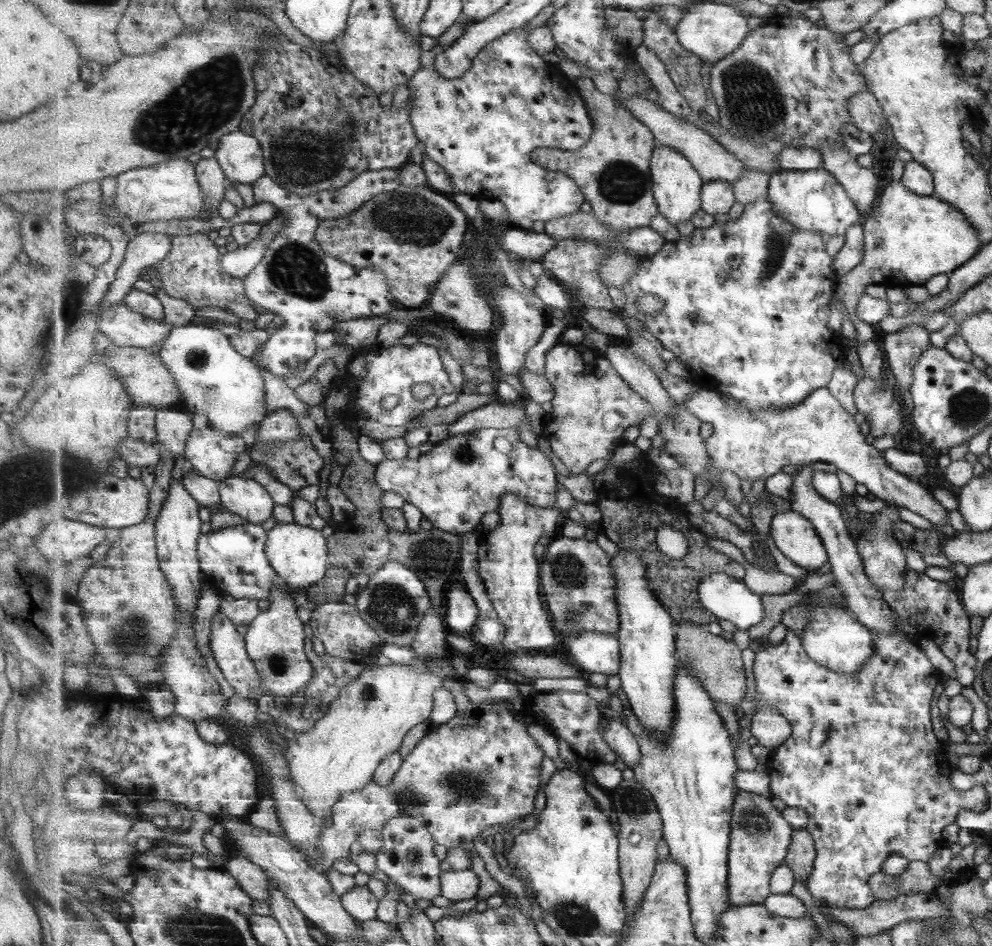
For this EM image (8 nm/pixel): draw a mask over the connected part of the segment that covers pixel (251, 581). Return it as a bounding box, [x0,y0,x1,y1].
[198,523,280,600]

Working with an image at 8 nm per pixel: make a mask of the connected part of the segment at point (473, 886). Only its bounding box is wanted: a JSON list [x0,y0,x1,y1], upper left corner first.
[442,868,481,902]

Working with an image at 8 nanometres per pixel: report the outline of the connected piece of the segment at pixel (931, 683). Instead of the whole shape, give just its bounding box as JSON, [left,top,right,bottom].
[752,631,961,910]

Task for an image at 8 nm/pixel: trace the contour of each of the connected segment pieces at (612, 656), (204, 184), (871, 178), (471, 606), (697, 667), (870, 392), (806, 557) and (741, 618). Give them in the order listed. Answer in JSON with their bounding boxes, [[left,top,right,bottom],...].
[[568,632,622,676],[196,157,229,221],[823,145,879,225],[444,587,480,638],[676,622,747,707],[855,376,903,436],[771,510,830,572],[699,574,766,632]]

